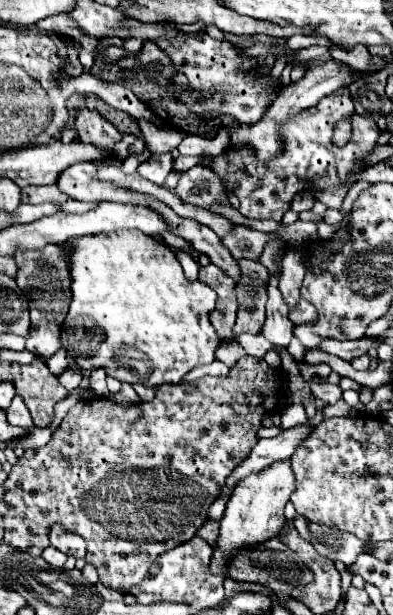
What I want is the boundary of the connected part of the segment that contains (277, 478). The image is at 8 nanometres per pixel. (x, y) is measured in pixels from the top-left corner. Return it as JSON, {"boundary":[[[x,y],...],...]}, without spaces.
{"boundary":[[[291,460],[275,462],[273,466],[267,466],[257,474],[249,474],[249,478],[243,478],[241,482],[237,482],[233,496],[227,504],[227,510],[221,518],[219,542],[211,560],[211,570],[215,574],[227,572],[227,558],[225,558],[227,554],[237,552],[249,544],[259,544],[269,538],[277,538],[279,528],[285,522],[283,506],[289,502],[289,496],[293,490],[295,490],[295,474],[291,470]]]}

